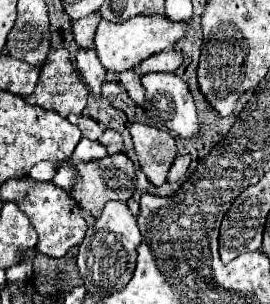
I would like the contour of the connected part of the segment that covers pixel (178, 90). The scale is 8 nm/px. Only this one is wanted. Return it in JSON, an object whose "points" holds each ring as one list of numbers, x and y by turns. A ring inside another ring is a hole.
{"points":[[147,73,141,77,143,87,145,87,145,113,149,117,149,109,171,109,171,117,165,121,165,127,175,133,181,139,193,139,199,135,201,131,201,123,199,123,199,115,195,109,195,101,193,95,189,91,189,85,177,77,175,73]]}

